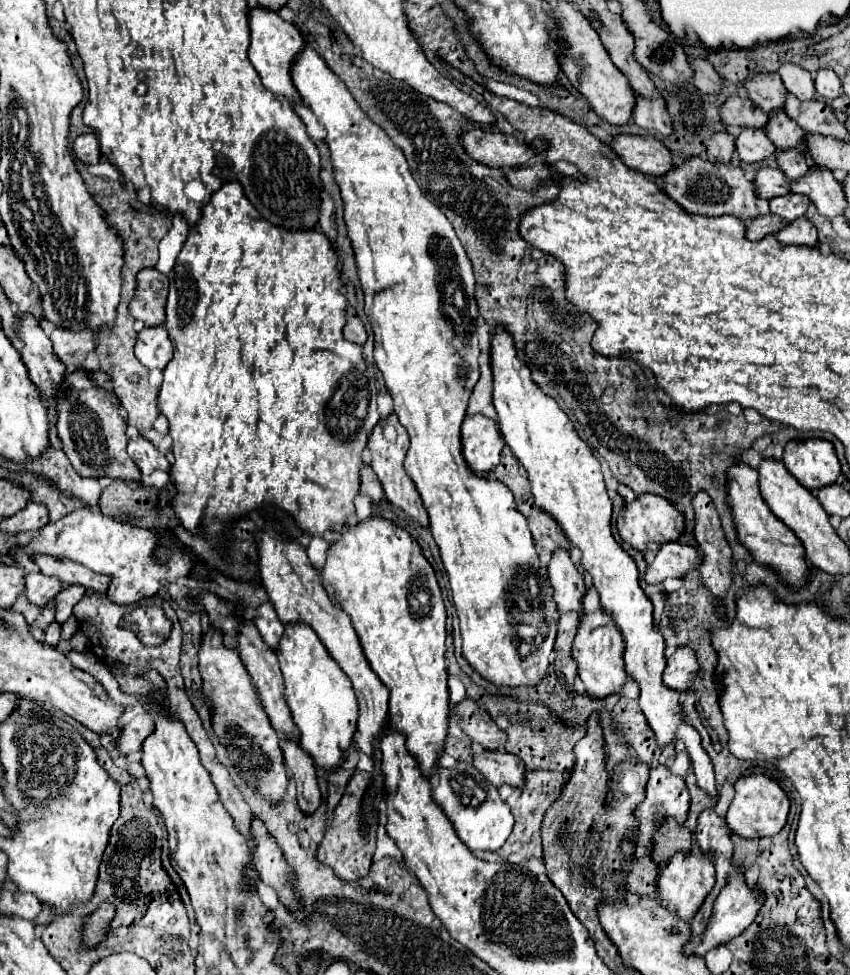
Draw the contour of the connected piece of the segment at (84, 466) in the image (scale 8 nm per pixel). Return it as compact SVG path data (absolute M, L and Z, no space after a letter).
M78 368L76 372L66 376L64 394L56 400L58 414L58 438L62 440L62 450L70 458L74 470L80 476L112 476L120 480L142 482L140 470L132 462L126 452L128 436L126 436L126 418L122 406L114 392L98 388L88 374Z

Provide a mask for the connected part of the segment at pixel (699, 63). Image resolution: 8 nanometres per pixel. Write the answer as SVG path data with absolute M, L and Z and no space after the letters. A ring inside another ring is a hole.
M692 58L692 70L694 70L694 86L704 94L716 94L720 90L720 76L714 70L714 66L704 58Z

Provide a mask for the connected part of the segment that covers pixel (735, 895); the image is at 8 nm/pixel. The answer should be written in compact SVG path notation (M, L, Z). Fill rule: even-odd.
M732 870L732 874L728 874L728 884L724 884L724 888L720 890L720 894L714 902L712 916L710 916L710 922L708 922L704 934L692 936L692 940L686 944L686 950L694 952L698 956L704 956L710 948L714 948L718 944L726 944L728 940L738 936L744 928L750 926L750 922L756 918L760 906L764 904L764 898L766 898L766 894L762 892L760 886L746 884L744 874L740 870Z

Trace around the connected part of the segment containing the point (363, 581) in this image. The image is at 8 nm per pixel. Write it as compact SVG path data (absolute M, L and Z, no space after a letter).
M370 516L362 522L350 524L340 530L340 538L330 542L328 558L320 570L322 584L332 600L352 618L352 626L364 648L370 668L390 690L390 724L406 734L406 748L414 754L420 770L430 776L448 736L446 722L450 714L448 686L446 686L446 608L434 568L424 558L420 544L398 524Z

